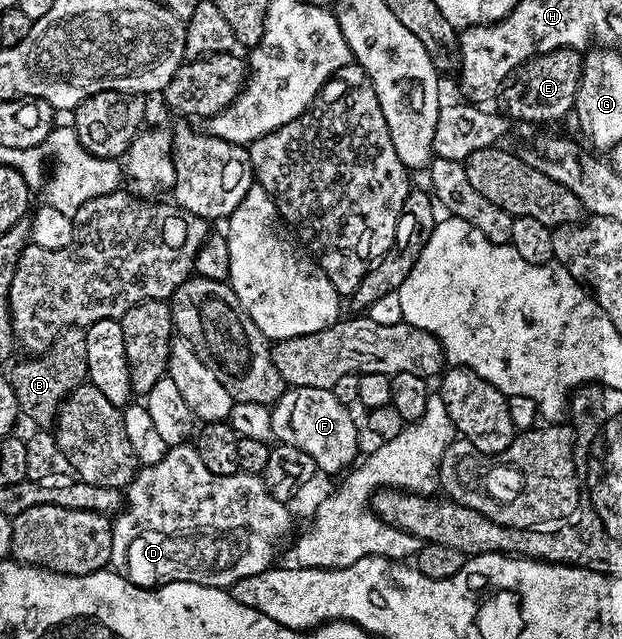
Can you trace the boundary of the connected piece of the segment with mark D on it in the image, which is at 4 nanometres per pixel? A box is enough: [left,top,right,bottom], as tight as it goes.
[109,445,290,589]

